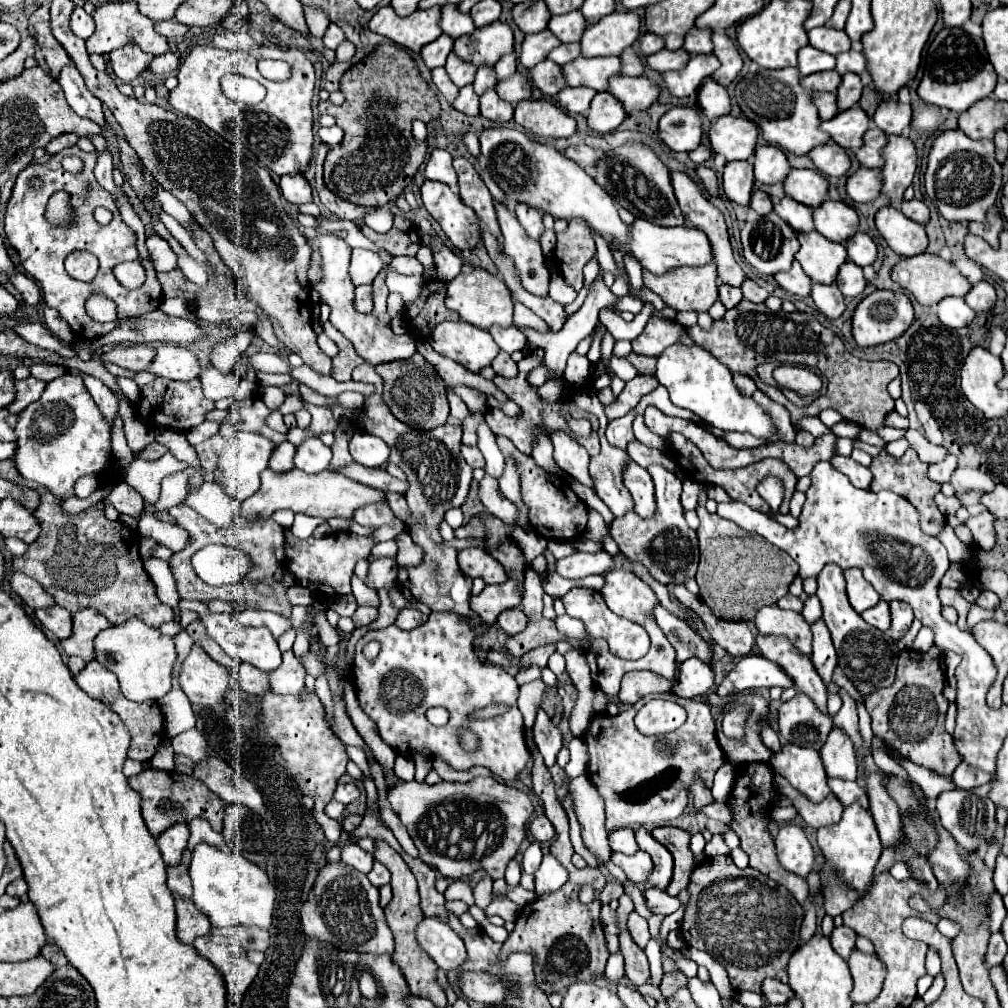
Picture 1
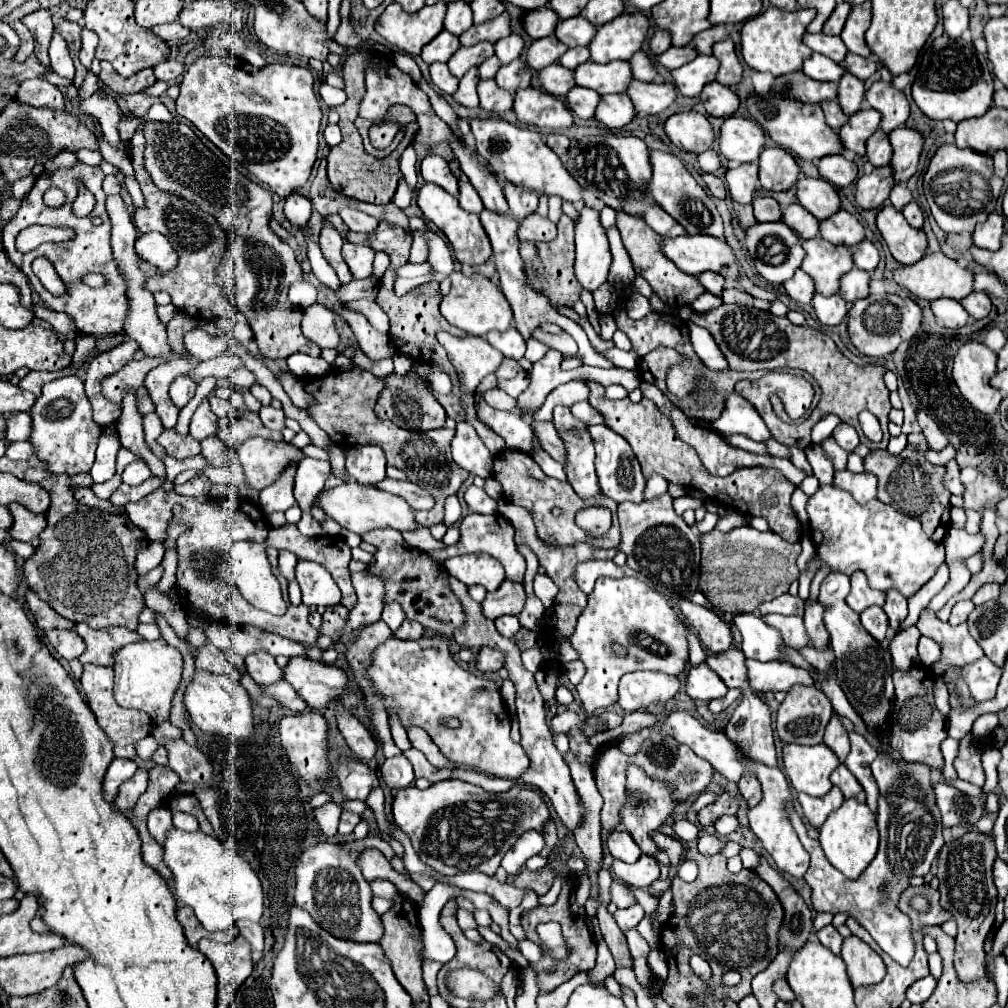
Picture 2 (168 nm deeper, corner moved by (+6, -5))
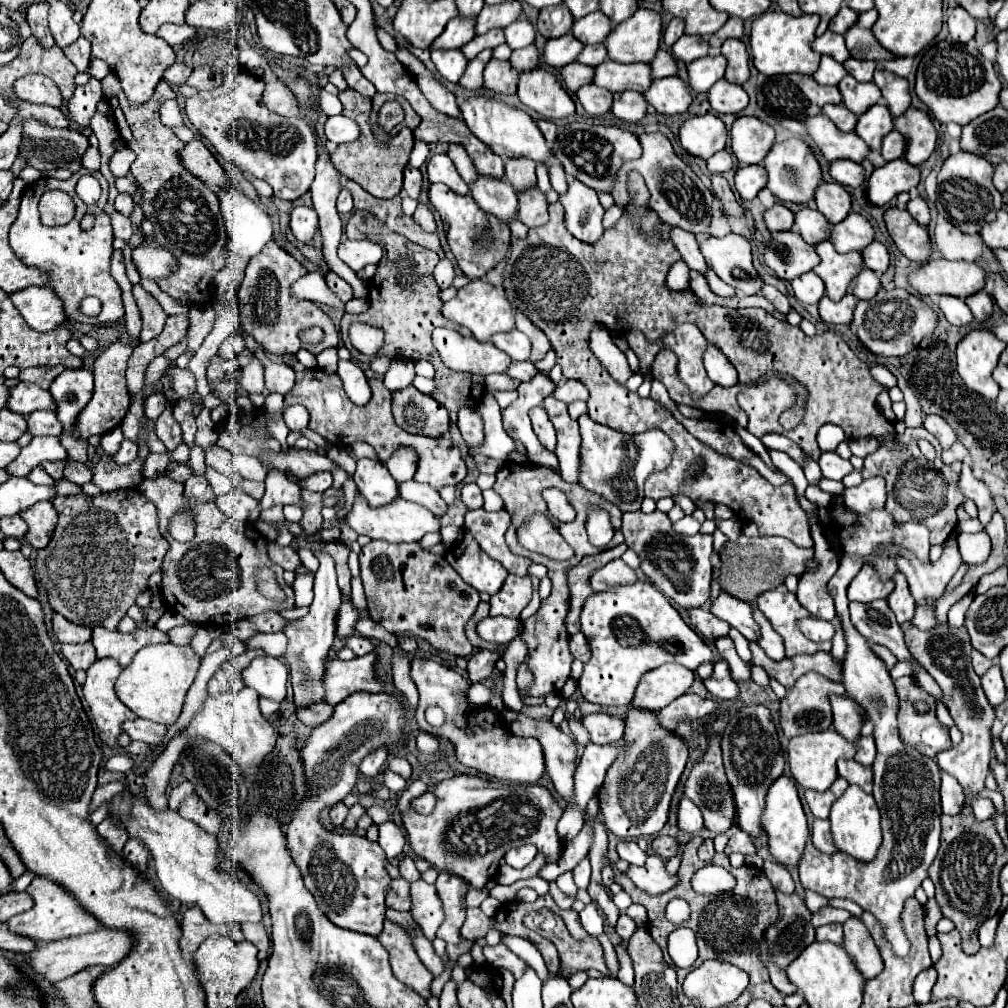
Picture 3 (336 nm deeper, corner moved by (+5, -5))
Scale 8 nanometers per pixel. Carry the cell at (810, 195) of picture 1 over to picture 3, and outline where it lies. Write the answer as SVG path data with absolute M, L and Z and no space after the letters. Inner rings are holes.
M821 182L815 190L815 208L831 222L841 222L851 212L851 196L837 182Z

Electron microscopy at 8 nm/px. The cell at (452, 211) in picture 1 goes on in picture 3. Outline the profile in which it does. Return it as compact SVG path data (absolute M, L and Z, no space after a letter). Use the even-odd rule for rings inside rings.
M431 184L429 202L439 212L441 220L447 224L447 242L465 276L483 278L491 268L495 268L505 258L511 242L509 228L493 216L487 218L487 214L479 210L471 196L459 196L451 192L445 184Z

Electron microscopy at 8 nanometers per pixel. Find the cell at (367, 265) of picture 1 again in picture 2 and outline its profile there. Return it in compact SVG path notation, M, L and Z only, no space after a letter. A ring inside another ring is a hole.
M344 242L344 246L342 246L342 258L348 264L354 278L370 278L374 254L376 252L366 244Z

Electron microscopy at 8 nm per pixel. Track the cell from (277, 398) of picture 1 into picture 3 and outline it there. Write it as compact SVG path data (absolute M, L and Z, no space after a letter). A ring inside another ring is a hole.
M249 360L249 364L243 366L239 384L249 394L261 394L265 390L265 384L263 384L263 366L261 366L259 360Z

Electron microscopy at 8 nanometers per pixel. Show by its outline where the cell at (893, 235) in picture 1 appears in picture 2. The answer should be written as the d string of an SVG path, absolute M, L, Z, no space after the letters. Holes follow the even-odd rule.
M884 206L876 216L878 230L886 240L892 256L902 264L916 264L926 254L924 230L912 228L900 210Z

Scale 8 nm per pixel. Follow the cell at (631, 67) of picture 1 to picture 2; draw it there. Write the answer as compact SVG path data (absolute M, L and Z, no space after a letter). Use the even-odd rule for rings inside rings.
M644 50L636 52L632 56L630 64L632 64L632 72L634 72L636 80L640 80L640 82L654 82L656 80L656 76L658 76L656 66L654 66L652 58Z

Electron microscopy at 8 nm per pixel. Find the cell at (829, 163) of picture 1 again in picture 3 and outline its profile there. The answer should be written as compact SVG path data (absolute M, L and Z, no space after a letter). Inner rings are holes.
M835 160L835 162L831 162L829 174L835 182L839 182L845 188L857 188L865 180L863 166L853 162L853 160Z

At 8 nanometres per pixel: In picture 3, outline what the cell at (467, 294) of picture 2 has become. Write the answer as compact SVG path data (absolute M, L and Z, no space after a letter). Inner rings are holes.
M477 278L469 280L467 286L457 290L455 298L443 304L443 314L447 320L469 328L473 336L481 342L491 340L491 336L497 332L509 332L515 326L515 320L511 316L511 304L507 302L503 288L495 288L485 280L477 280Z

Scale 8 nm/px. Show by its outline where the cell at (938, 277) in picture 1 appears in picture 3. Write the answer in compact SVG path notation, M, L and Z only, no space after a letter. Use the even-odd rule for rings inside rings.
M929 260L911 270L909 284L921 296L957 296L967 298L985 286L985 270L975 262Z

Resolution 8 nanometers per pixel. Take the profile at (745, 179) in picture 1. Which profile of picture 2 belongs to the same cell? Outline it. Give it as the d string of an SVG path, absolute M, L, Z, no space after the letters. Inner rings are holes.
M742 164L726 172L726 186L730 196L740 204L752 202L752 192L760 188L758 184L758 164Z

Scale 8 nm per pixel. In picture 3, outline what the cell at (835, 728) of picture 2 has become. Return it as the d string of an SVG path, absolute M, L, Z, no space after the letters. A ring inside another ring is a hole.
M831 694L831 706L833 706L833 724L831 728L841 734L843 738L855 742L859 738L861 724L865 722L863 710L845 696L835 696Z

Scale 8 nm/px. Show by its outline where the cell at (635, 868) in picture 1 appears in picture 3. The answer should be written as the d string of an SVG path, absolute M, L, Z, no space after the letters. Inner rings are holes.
M655 854L647 856L645 866L629 866L625 874L633 880L637 888L641 888L647 894L667 892L677 882L677 876L669 876L665 870L665 862Z

